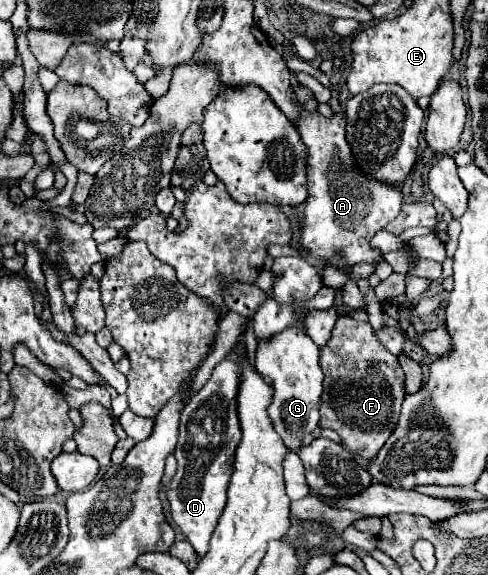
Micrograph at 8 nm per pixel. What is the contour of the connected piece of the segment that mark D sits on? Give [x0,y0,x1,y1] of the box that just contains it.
[165,353,241,559]

